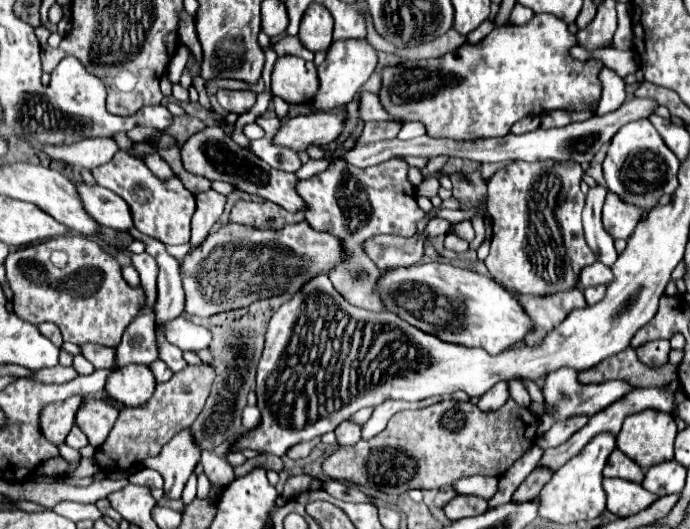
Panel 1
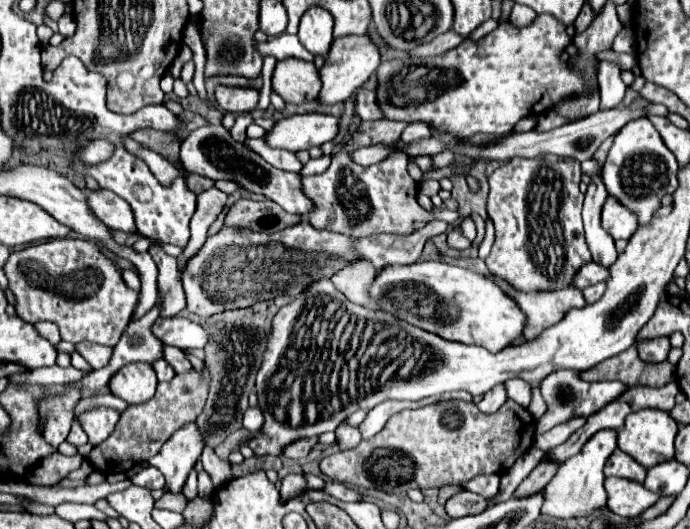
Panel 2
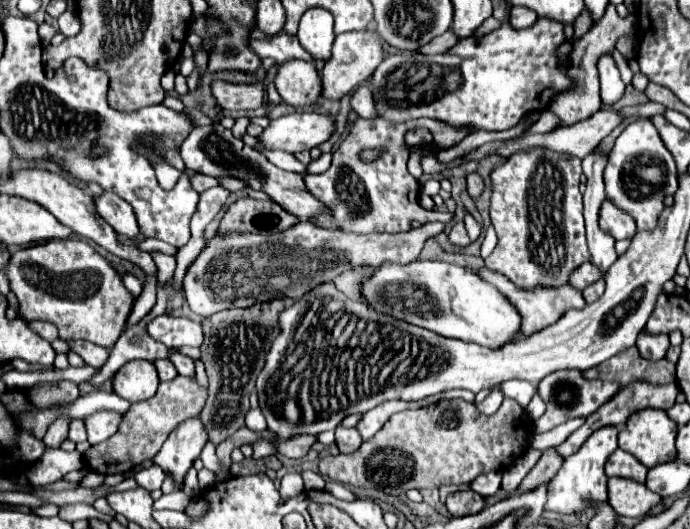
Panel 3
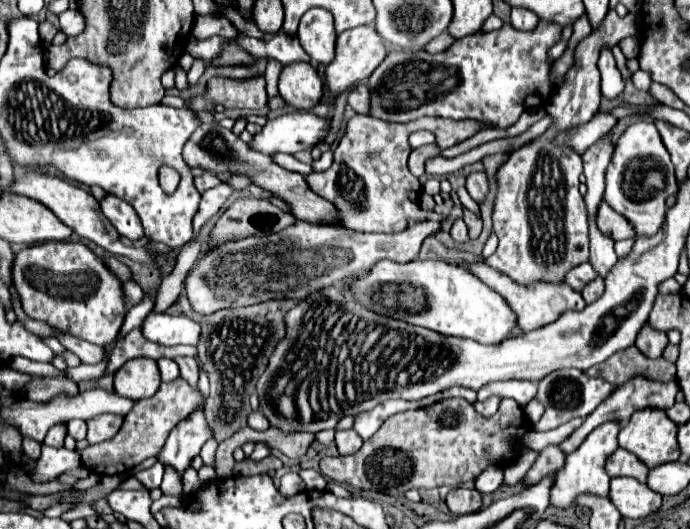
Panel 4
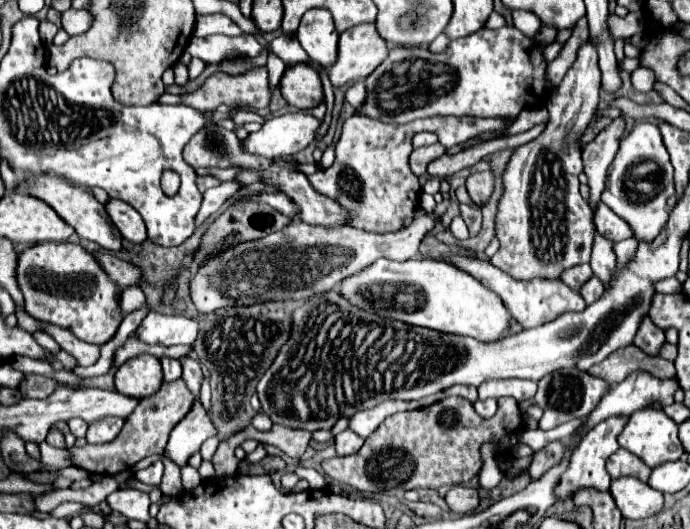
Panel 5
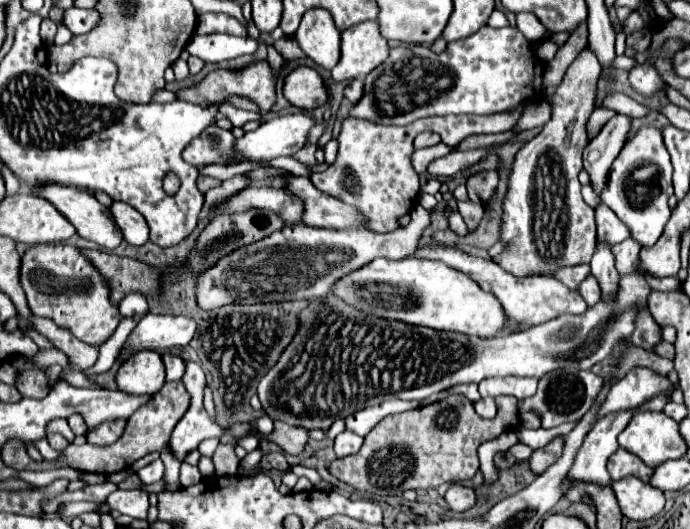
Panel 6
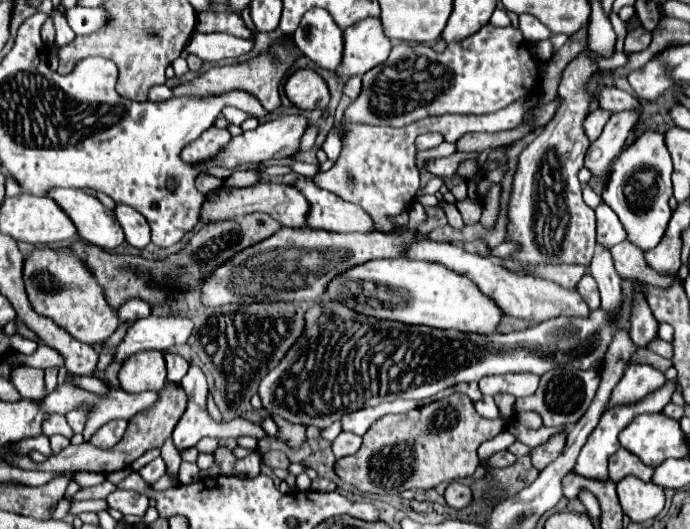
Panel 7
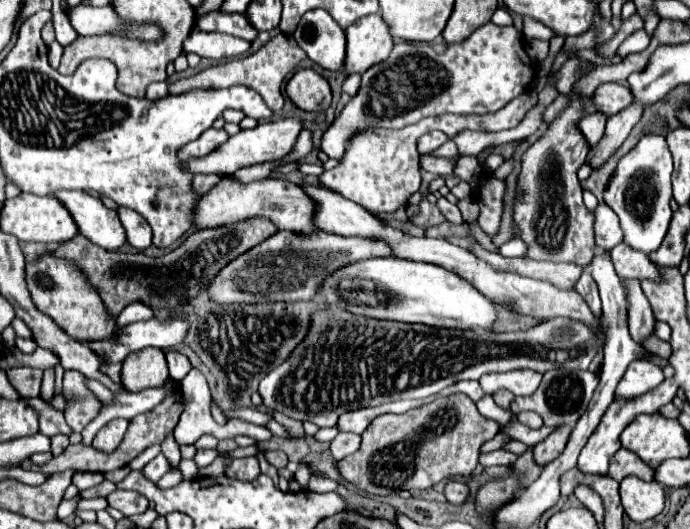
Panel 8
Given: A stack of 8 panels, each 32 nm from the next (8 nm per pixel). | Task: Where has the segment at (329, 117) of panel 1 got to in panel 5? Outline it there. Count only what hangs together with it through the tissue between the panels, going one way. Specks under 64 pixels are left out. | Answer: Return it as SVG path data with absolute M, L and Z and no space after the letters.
M304 112L270 118L258 132L252 132L242 140L242 148L252 156L264 156L270 160L294 156L314 140L318 126L320 120Z

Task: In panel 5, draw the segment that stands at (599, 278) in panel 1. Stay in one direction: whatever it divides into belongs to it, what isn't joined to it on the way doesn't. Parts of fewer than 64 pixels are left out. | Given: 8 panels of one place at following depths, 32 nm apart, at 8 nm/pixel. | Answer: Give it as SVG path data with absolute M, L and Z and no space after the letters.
M580 264L580 266L572 266L572 268L566 268L562 274L560 274L560 280L570 286L572 290L580 290L580 284L584 284L584 280L588 280L592 276L592 268L590 264Z

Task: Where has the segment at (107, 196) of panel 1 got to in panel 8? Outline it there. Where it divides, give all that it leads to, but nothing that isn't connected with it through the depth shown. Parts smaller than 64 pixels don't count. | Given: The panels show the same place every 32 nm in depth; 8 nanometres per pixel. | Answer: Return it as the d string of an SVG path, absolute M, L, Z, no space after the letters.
M120 208L118 216L122 226L126 228L128 242L138 250L146 250L152 244L152 228L148 228L148 222L144 222L140 214L130 212L128 208Z

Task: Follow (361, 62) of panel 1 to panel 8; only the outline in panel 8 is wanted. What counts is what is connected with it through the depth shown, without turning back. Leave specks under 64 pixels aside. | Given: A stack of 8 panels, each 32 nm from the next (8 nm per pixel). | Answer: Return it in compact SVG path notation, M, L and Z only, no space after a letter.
M368 14L346 28L346 72L366 72L372 64L386 60L394 48L390 26L380 14Z

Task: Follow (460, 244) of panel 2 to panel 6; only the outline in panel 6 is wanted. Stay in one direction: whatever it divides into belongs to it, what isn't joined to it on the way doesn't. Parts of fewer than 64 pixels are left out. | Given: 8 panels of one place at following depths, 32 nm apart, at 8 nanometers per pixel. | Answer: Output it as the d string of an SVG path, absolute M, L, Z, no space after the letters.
M452 210L452 212L450 212L450 216L448 216L448 224L450 224L450 228L452 228L454 232L458 232L460 236L466 234L466 224L464 224L464 220L462 220L462 216L460 216L458 210Z

